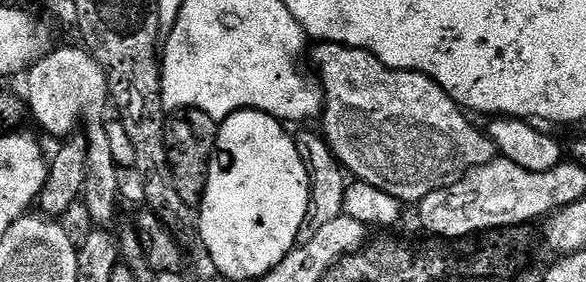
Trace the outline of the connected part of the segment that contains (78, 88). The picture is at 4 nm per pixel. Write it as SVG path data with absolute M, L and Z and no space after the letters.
M83 47L77 49L53 48L41 61L27 70L28 93L26 105L30 117L37 121L48 133L59 139L67 138L81 128L80 120L88 124L88 154L85 163L85 181L82 205L88 208L88 217L93 226L108 227L118 217L116 201L120 197L118 187L118 159L112 150L112 140L108 138L108 125L104 121L104 108L109 108L108 80L92 54Z

